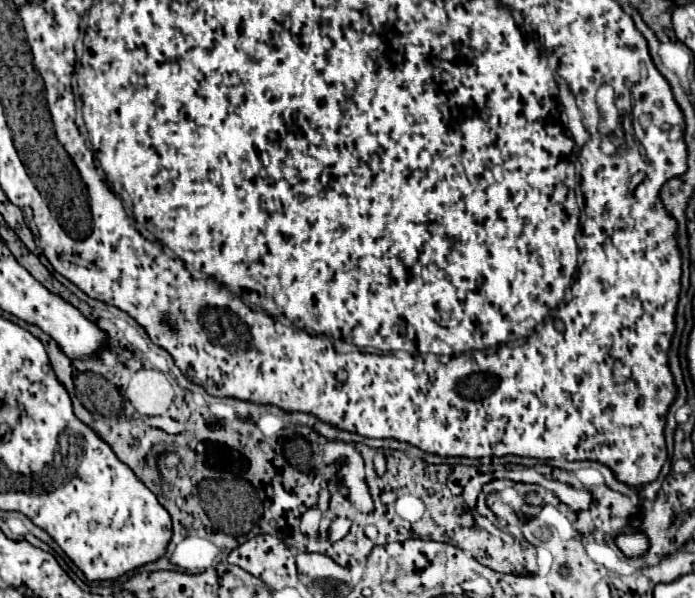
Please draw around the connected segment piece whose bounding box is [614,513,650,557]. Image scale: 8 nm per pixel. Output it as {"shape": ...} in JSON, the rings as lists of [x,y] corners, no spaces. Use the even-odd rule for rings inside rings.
{"shape":[[[636,513],[628,519],[630,525],[630,533],[618,533],[614,537],[614,543],[618,545],[618,549],[626,555],[626,557],[642,557],[650,545],[648,545],[648,537],[644,531],[640,531],[642,527],[642,513]]]}

